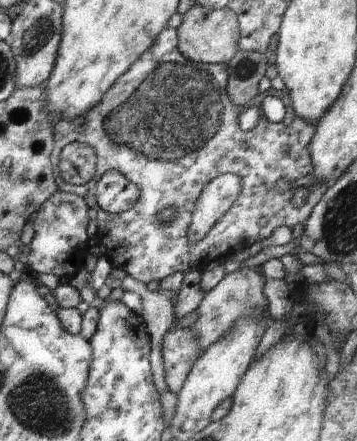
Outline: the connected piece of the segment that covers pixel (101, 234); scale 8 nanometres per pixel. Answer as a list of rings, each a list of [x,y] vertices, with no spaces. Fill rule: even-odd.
[[[166,27],[152,41],[150,49],[146,49],[146,53],[142,53],[134,61],[134,65],[130,65],[130,69],[126,73],[122,73],[122,77],[116,79],[116,83],[104,93],[102,101],[94,109],[90,109],[82,117],[74,117],[74,121],[72,119],[56,121],[56,125],[54,125],[56,149],[52,155],[54,171],[58,171],[62,147],[66,147],[70,143],[86,143],[96,153],[96,173],[86,185],[80,185],[80,187],[68,185],[64,179],[58,177],[58,189],[64,193],[74,193],[74,195],[82,197],[86,201],[88,209],[96,211],[96,229],[98,231],[92,241],[102,243],[106,247],[104,257],[108,257],[112,269],[122,269],[126,273],[126,277],[132,277],[146,285],[148,281],[160,281],[166,275],[172,275],[176,271],[184,273],[184,275],[194,273],[194,271],[202,273],[210,261],[224,263],[232,253],[238,253],[244,247],[250,247],[252,243],[270,237],[270,233],[280,225],[286,225],[292,229],[292,225],[304,223],[310,217],[312,207],[322,199],[324,191],[330,187],[330,183],[316,181],[316,177],[312,173],[308,145],[316,133],[316,121],[304,121],[304,119],[296,117],[296,113],[292,109],[292,101],[286,95],[286,91],[268,89],[266,93],[258,93],[252,101],[248,101],[248,107],[260,107],[264,97],[278,97],[286,107],[284,119],[280,123],[268,123],[262,115],[262,119],[258,121],[258,125],[254,129],[242,131],[238,127],[238,115],[246,107],[236,107],[228,99],[226,83],[228,83],[228,65],[202,65],[202,63],[194,63],[194,61],[186,59],[178,51],[178,31]],[[110,169],[120,171],[128,181],[132,181],[138,187],[140,199],[134,205],[134,209],[114,215],[114,213],[104,211],[98,205],[96,183]],[[220,175],[236,175],[242,181],[242,185],[240,185],[242,189],[240,189],[234,205],[220,217],[218,223],[214,223],[210,227],[206,237],[192,245],[192,243],[188,243],[186,233],[188,233],[188,225],[192,221],[192,213],[196,209],[196,201],[198,201],[202,189],[206,185],[210,185],[210,181],[214,181]],[[284,177],[288,179],[288,191],[284,191],[284,193],[274,191],[274,183]],[[298,187],[308,189],[308,197],[304,199],[306,205],[302,209],[300,207],[294,209],[290,203],[292,193]],[[166,209],[174,209],[174,221],[168,225],[160,219],[160,215]]]

